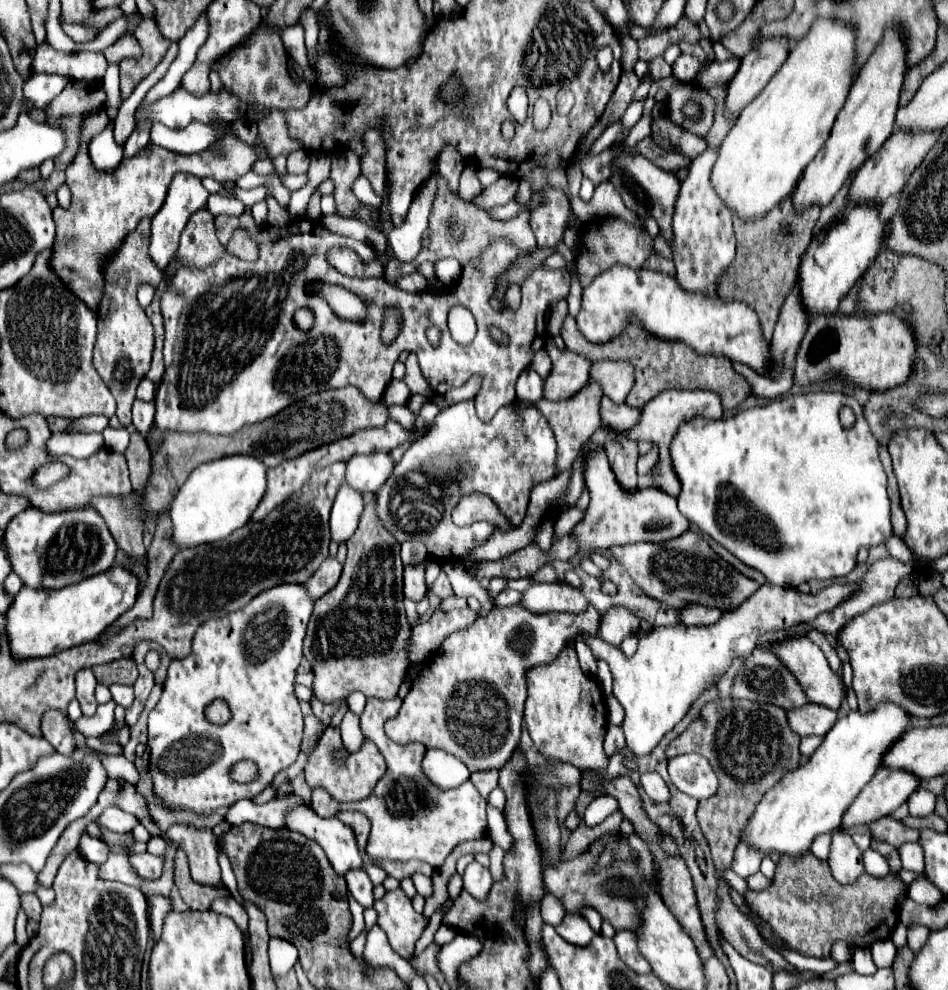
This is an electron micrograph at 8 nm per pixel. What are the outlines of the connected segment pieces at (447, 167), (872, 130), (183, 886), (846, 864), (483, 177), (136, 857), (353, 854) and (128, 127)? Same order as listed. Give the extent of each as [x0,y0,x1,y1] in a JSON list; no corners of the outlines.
[[438,148,466,197],[790,28,908,210],[174,850,231,910],[828,830,864,884],[477,169,502,188],[130,852,164,878],[288,806,362,874],[114,42,179,144]]

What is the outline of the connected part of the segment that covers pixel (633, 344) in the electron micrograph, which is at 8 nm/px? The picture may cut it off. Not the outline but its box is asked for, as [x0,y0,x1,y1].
[562,316,750,410]

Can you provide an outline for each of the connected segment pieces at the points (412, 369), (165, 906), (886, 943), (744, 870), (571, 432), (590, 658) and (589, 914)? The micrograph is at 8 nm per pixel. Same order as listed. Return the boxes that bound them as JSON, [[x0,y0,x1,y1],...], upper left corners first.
[[404,354,432,396],[148,896,172,938],[870,938,892,968],[732,844,762,878],[522,384,602,474],[576,638,596,676],[580,908,602,932]]

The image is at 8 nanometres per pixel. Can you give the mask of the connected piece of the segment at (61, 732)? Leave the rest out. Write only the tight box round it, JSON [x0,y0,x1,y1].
[42,712,72,756]

